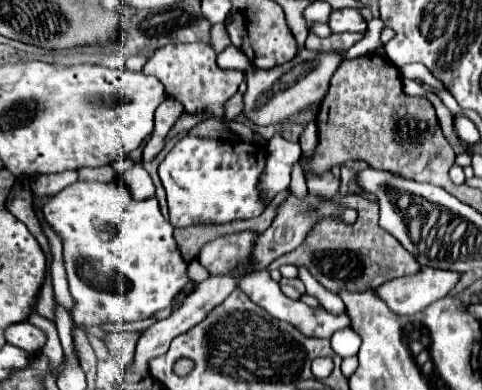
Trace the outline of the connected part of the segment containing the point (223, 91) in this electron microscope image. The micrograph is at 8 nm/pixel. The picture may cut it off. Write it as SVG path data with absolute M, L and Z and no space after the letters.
M168 44L152 54L144 74L156 76L160 82L186 82L186 112L206 112L210 118L224 118L224 102L238 92L244 74L238 70L222 70L214 60L210 44Z

